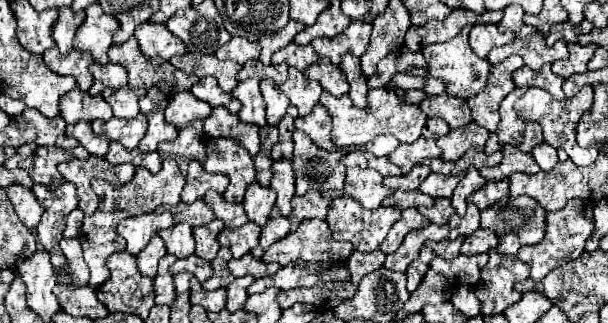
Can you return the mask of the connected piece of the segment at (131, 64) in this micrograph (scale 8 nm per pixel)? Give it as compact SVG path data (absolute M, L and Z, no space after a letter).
M132 36L126 44L112 46L108 50L110 62L122 64L128 70L128 86L130 88L160 88L168 98L174 96L180 88L186 88L184 82L180 82L182 72L178 72L168 60L160 56L146 58L136 38Z

